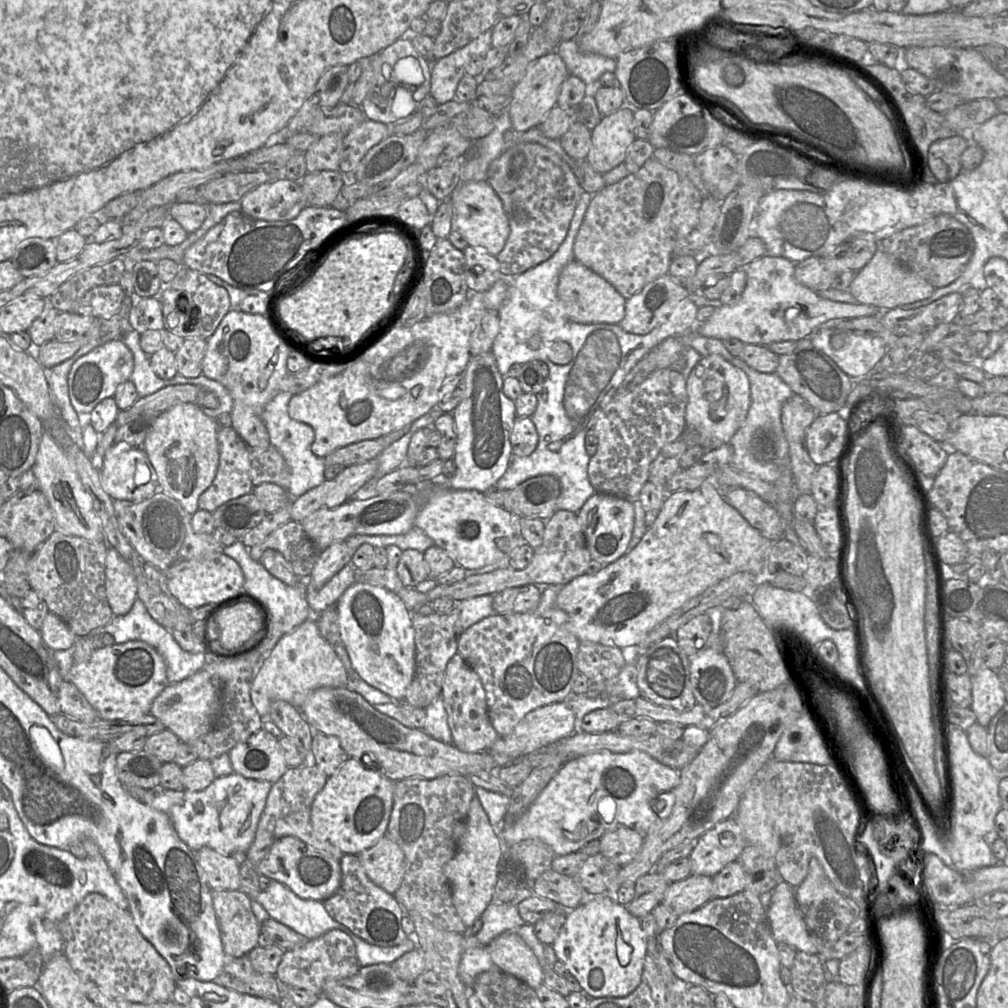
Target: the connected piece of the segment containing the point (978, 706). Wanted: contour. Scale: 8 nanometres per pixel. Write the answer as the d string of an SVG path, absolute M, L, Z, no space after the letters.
M984 668L971 677L972 705L971 709L977 722L987 727L992 718L1006 704L1004 690L996 670Z

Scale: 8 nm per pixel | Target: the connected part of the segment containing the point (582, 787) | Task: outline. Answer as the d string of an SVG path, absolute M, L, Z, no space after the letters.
M633 750L626 753L599 751L568 759L552 777L526 812L511 826L499 827L499 837L504 847L527 839L537 839L547 844L555 855L579 851L589 841L599 839L604 833L619 826L626 826L642 835L671 813L671 801L667 804L660 795L671 792L680 782L680 771L666 766L649 754Z

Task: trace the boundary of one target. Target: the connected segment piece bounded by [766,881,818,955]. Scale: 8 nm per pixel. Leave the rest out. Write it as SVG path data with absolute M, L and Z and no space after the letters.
M780 882L772 891L767 919L774 940L797 951L817 955L818 949L810 937L795 899L795 888Z

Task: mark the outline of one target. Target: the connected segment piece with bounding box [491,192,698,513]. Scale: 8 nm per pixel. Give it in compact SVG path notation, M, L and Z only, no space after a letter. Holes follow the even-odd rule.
M586 192L582 193L575 208L567 236L552 257L524 273L506 277L509 279L507 297L498 310L499 332L491 350L498 371L502 376L507 376L510 367L515 363L540 360L545 362L549 368L549 375L544 379L541 390L536 394L536 410L530 417L539 435L537 447L529 456L513 456L505 473L497 480L496 486L503 490L509 490L532 477L552 474L559 479L561 485L560 495L557 499L557 510L569 510L575 513L581 509L589 497L596 493L588 478L590 456L585 449L585 436L587 431L593 428L595 424L596 411L600 408L602 402L606 404L612 399L626 375L650 350L665 339L682 335L696 327L698 310L692 300L685 298L674 307L666 321L644 335L626 332L619 324L581 324L570 321L565 317L564 307L557 295L558 279L564 266L575 260L573 255L575 238L593 195ZM534 335L539 335L541 338L541 346L538 350L529 347L529 340ZM553 341L564 341L570 345L572 358L569 363L559 365L548 358L547 352Z

